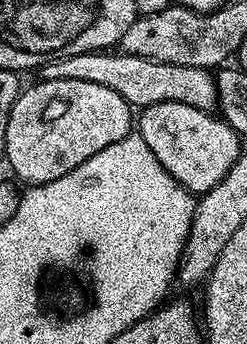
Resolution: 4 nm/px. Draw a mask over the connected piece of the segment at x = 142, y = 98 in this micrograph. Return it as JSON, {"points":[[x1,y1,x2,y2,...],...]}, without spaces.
{"points":[[93,52,66,56,62,60,54,60,39,67,38,74,46,82,90,80,90,84,102,84,102,88,114,88,114,92,118,92,118,96,122,96,122,100,126,100,133,108,177,102,190,104,190,108,211,111,217,105,216,80,209,71,186,64,151,62,149,58,123,52]]}

